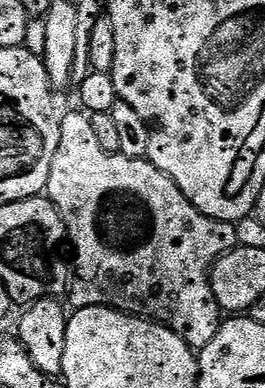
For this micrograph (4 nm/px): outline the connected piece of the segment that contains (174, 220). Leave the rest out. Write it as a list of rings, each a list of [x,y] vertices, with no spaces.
[[[83,110],[75,111],[63,113],[60,116],[60,141],[58,142],[58,150],[54,154],[54,162],[50,166],[50,178],[46,189],[47,199],[51,200],[52,205],[58,210],[58,214],[62,214],[64,231],[70,241],[70,248],[72,244],[72,252],[76,255],[76,264],[74,260],[74,279],[71,281],[70,291],[66,296],[67,303],[69,305],[72,303],[71,307],[73,309],[107,306],[126,312],[130,316],[142,316],[156,321],[157,324],[165,324],[167,328],[174,330],[174,334],[178,334],[194,350],[206,347],[210,342],[210,338],[214,338],[214,334],[218,334],[222,323],[222,309],[212,293],[212,281],[210,279],[212,265],[220,257],[237,247],[235,223],[230,220],[215,220],[206,214],[202,214],[189,202],[186,194],[182,194],[182,190],[178,190],[178,186],[170,177],[162,174],[162,170],[158,170],[152,165],[151,160],[147,158],[131,160],[125,156],[102,150],[102,145],[98,143],[98,137],[94,135],[91,115]]]

